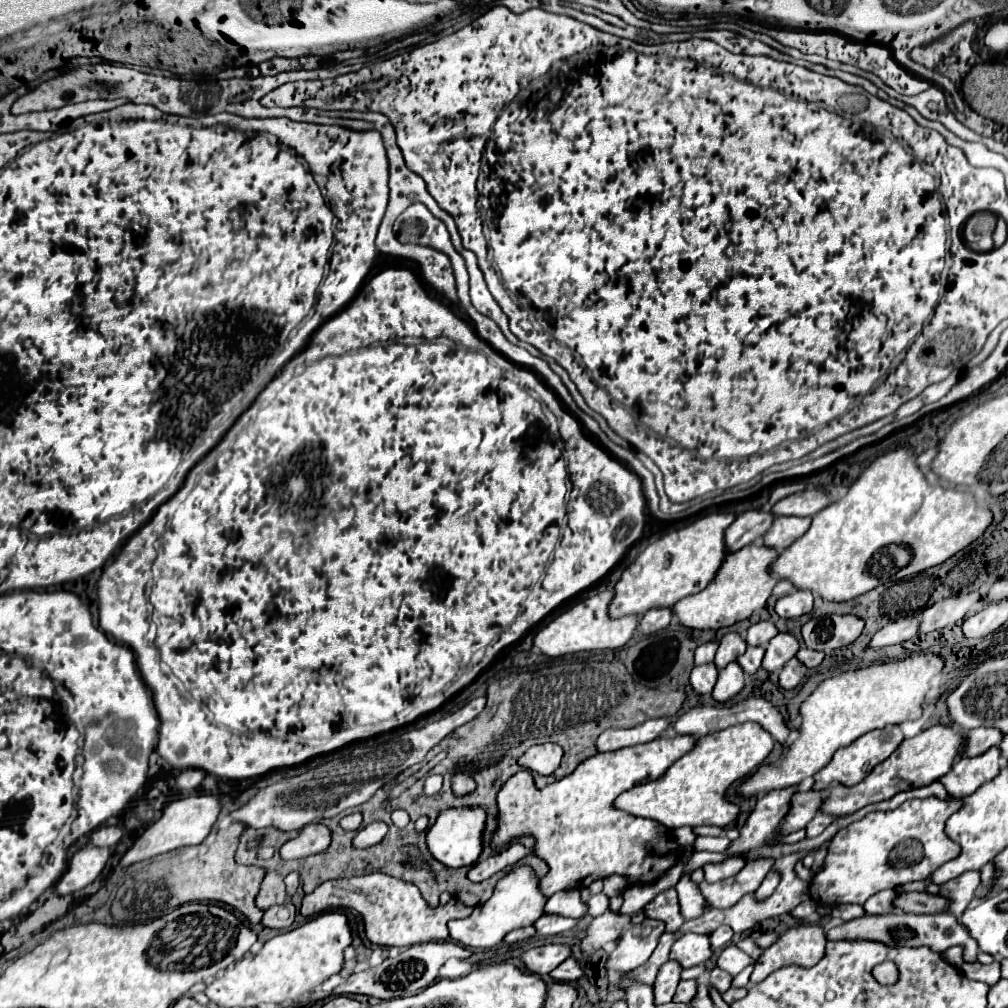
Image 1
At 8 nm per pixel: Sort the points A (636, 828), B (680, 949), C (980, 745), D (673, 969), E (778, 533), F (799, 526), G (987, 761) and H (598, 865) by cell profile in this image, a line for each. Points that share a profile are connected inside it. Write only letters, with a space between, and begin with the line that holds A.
A H
B
C
D
E F
G

